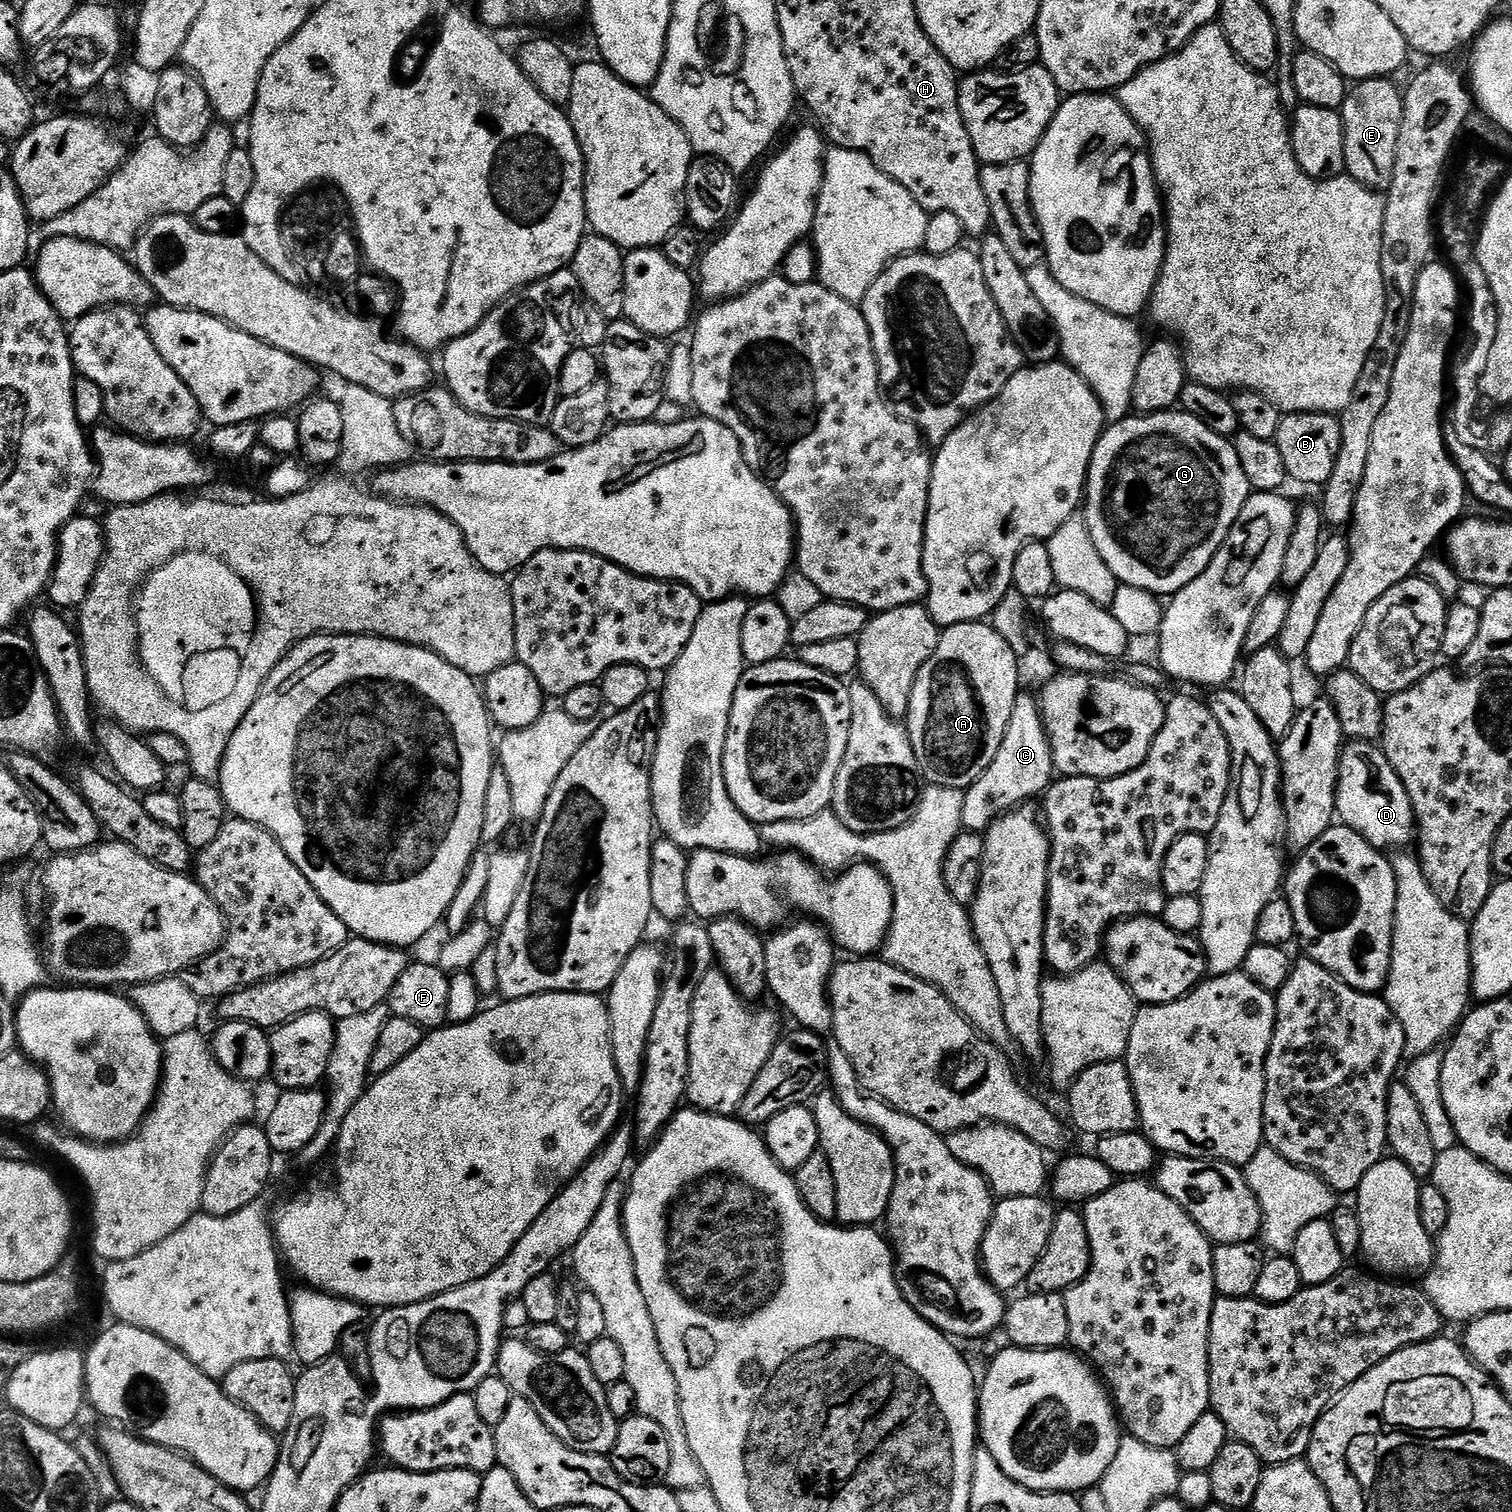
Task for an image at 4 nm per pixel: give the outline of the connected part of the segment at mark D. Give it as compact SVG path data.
M1353 740L1345 743L1340 753L1340 773L1336 776L1336 816L1345 828L1352 828L1366 842L1381 850L1400 850L1404 844L1413 843L1414 817L1412 803L1406 794L1406 786L1398 778L1394 766L1384 757L1383 751L1375 743L1366 740Z

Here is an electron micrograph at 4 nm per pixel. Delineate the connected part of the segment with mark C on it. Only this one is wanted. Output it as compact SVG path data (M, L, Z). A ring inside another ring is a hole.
M1021 694L1016 697L1006 734L986 770L973 784L963 789L962 822L969 832L985 833L996 819L1013 808L1019 808L1031 796L1039 797L1047 792L1054 779L1056 763L1052 757L1052 747L1048 731L1044 725L1044 715L1040 713L1040 701L1035 695Z

